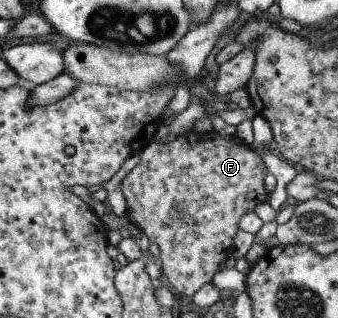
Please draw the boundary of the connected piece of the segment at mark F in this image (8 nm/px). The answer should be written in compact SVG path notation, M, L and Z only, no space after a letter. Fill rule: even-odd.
M187 130L169 143L149 142L138 155L139 162L120 182L126 203L125 219L157 245L160 271L181 297L190 299L201 285L211 283L213 274L233 256L232 239L241 216L267 202L263 177L268 171L256 151L242 140L235 135L221 137L215 132L199 134Z

